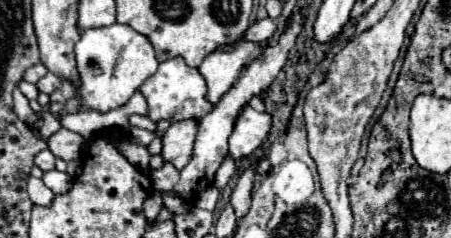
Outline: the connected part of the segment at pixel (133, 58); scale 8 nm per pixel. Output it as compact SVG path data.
M120 23L86 29L82 39L76 43L76 63L82 79L78 97L96 111L110 111L126 103L158 67L158 59L152 51L152 43L148 43L148 37Z

